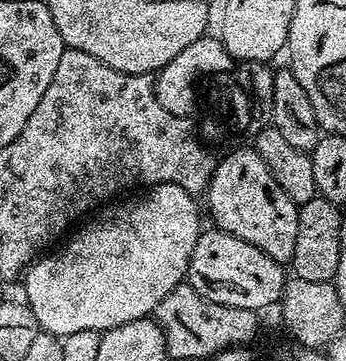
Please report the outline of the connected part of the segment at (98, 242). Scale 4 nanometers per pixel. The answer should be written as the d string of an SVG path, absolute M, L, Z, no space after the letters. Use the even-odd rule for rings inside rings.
M176 184L151 186L143 194L146 194L143 198L134 198L131 202L118 200L113 204L107 205L101 212L93 215L93 218L95 217L94 222L87 221L85 224L82 224L87 224L87 226L79 225L77 229L65 239L65 242L67 242L63 250L58 250L55 254L50 254L51 252L43 253L26 267L24 277L20 282L20 286L26 289L24 301L26 305L32 308L32 316L36 316L39 327L41 327L45 333L65 336L72 332L88 332L89 330L101 330L105 332L116 328L120 324L128 324L132 320L140 320L141 318L153 315L154 310L160 304L160 300L164 300L164 296L168 296L168 292L172 292L172 288L183 285L184 279L186 278L186 269L190 266L190 261L192 260L192 248L196 248L198 235L201 234L204 229L204 223L198 219L198 206L194 203L197 202L195 195L188 193L187 190L180 188Z

